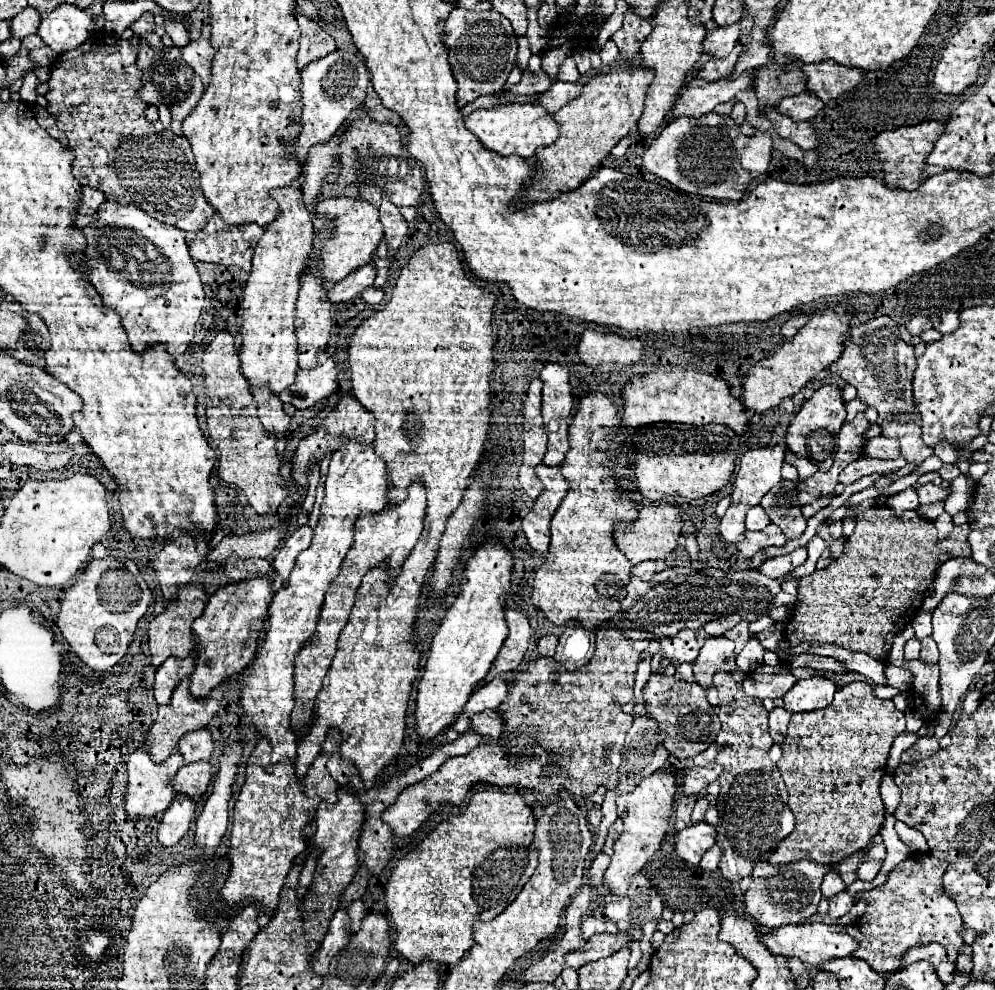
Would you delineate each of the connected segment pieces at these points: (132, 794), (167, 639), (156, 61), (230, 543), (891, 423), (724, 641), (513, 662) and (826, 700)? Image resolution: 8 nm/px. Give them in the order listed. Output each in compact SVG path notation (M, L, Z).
M144 746L136 748L132 754L130 754L130 760L128 760L128 790L126 790L126 812L130 816L158 816L160 812L164 812L172 798L176 796L174 788L172 788L172 780L178 772L178 768L184 764L184 758L180 754L172 754L168 756L168 760L156 764L150 756L148 756L148 750Z
M188 584L180 586L176 600L166 606L162 614L158 614L148 628L148 644L150 644L150 656L152 656L152 666L158 668L166 658L176 656L176 658L186 658L194 650L194 632L192 632L192 622L202 616L202 610L206 606L208 594L202 584Z
M146 12L146 14L142 14L134 24L132 24L132 30L134 30L134 34L140 38L140 42L138 42L138 48L140 48L140 52L138 52L138 60L136 60L136 64L138 64L138 68L140 68L140 72L142 72L142 88L138 90L138 96L140 96L140 100L144 100L146 104L160 104L160 102L166 102L166 106L168 106L168 110L172 110L172 102L178 102L178 98L180 96L186 96L188 92L184 90L186 88L186 84L194 78L194 70L192 70L192 66L188 66L186 62L184 62L184 58L182 58L182 50L178 48L178 46L164 46L162 44L162 40L160 40L160 36L152 30L152 26L150 26L150 16L152 16L152 12Z
M286 524L278 528L264 530L260 534L250 534L250 536L226 536L222 538L220 544L216 544L208 552L208 562L212 568L218 568L224 564L228 556L238 556L238 558L268 558L274 548L278 548L278 542L282 540L286 532Z
M896 416L896 420L888 420L888 424L882 424L882 436L900 442L900 456L908 464L919 467L924 458L933 455L933 448L922 442L920 416Z
M710 636L706 638L704 646L700 648L698 658L694 660L694 680L707 688L706 697L712 706L719 705L717 690L712 686L712 676L718 670L736 670L736 654L734 654L734 642L722 636Z
M506 610L506 624L508 624L508 638L504 640L504 646L500 648L496 660L490 666L486 682L490 682L494 676L502 672L516 670L516 666L522 662L528 650L528 642L530 642L528 618L518 610Z
M814 674L812 678L798 680L786 694L784 694L784 708L790 712L812 712L818 708L828 708L834 700L836 684L822 676Z

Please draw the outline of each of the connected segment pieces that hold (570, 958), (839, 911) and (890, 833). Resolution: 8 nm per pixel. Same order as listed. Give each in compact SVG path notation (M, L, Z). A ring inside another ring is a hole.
M618 932L618 934L594 934L592 938L586 940L586 944L582 948L568 952L564 956L564 962L566 962L566 966L578 970L582 964L588 964L592 960L606 958L606 956L614 954L616 950L624 948L628 940L630 940L630 936L626 936L624 932Z
M840 892L836 896L830 898L830 910L828 910L828 916L830 918L840 918L840 916L846 916L852 908L854 900L846 894L846 892Z
M886 815L884 824L880 830L883 838L883 844L886 847L886 858L884 858L884 866L880 872L886 872L886 876L890 874L890 870L900 864L902 860L906 860L908 856L914 854L914 850L910 846L906 846L895 830L896 818L894 815Z

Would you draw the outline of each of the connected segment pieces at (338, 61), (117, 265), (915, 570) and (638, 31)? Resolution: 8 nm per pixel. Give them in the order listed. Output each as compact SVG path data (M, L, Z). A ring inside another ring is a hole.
M336 50L328 56L314 60L302 70L302 132L296 142L296 156L300 162L308 156L310 146L330 140L330 136L346 122L348 114L358 108L366 98L366 88L370 84L370 74L360 52Z
M104 200L98 210L98 220L86 226L84 234L88 240L84 252L88 260L86 278L94 284L94 288L102 296L104 306L120 314L122 326L128 334L132 348L136 352L142 352L150 344L166 344L172 356L182 354L194 338L194 326L200 318L200 310L204 304L204 286L200 282L196 262L190 258L184 232L176 226L154 220L136 206Z
M874 506L856 518L854 532L846 538L844 552L832 560L824 570L816 570L812 576L800 580L796 610L790 614L784 626L784 638L792 644L798 642L832 642L848 650L860 650L876 660L886 660L892 638L904 630L922 608L922 600L930 584L936 578L938 556L948 552L952 556L970 556L968 544L970 526L954 526L952 534L944 540L938 538L936 526L930 520L918 516L918 512L908 512L894 516L886 506Z
M628 8L626 26L620 28L612 36L612 40L620 48L620 56L622 56L624 62L634 62L636 60L636 56L640 52L640 44L650 32L652 32L652 18L636 16L636 12L632 12L632 8Z

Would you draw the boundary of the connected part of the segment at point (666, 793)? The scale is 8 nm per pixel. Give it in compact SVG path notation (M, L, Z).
M656 770L652 776L644 778L634 792L618 796L618 816L624 822L624 832L620 838L614 842L614 854L612 862L604 872L604 886L608 888L610 894L616 896L626 896L632 876L640 872L640 868L652 858L652 852L660 848L660 842L668 830L668 820L672 814L672 804L674 804L674 794L676 794L676 776L672 770Z

